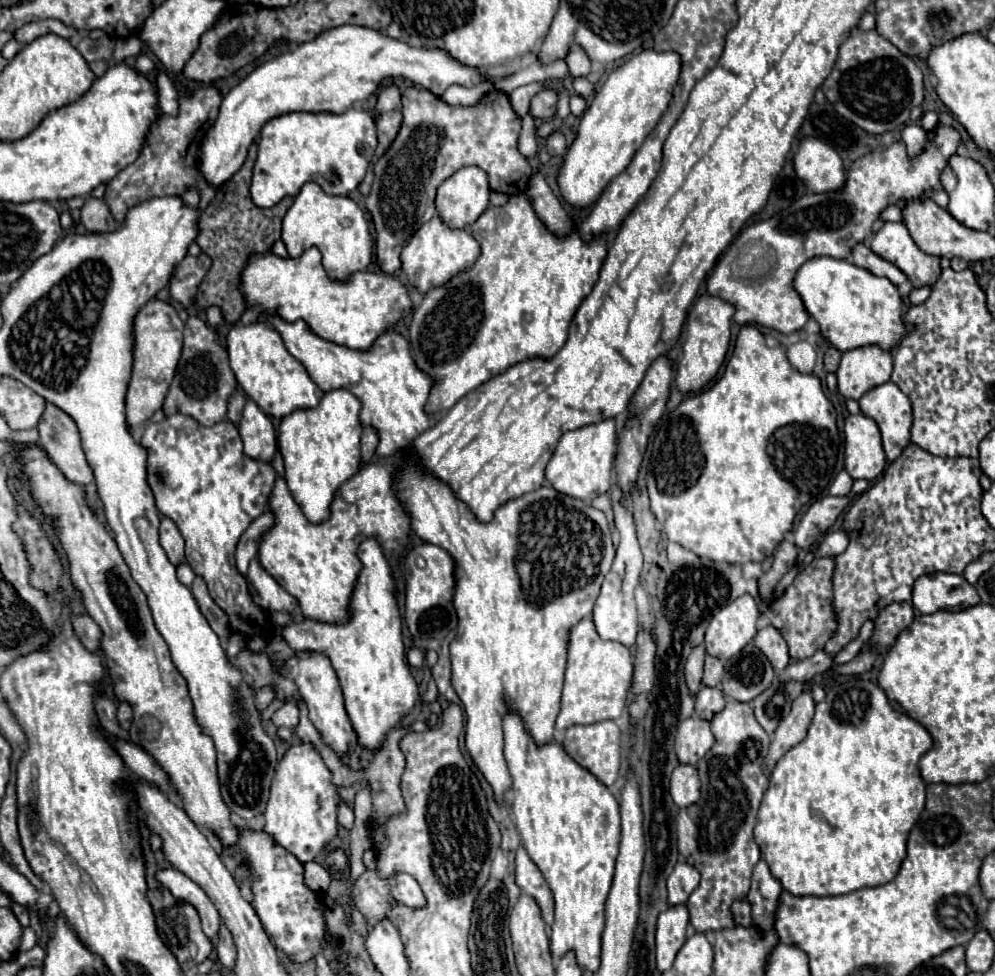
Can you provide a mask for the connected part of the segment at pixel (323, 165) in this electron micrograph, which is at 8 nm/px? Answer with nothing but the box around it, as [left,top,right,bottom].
[251,107,377,207]

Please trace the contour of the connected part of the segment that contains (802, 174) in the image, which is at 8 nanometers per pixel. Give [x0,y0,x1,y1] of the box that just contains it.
[793,139,845,193]

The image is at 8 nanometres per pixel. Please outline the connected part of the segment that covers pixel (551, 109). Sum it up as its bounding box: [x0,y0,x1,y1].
[531,89,557,121]

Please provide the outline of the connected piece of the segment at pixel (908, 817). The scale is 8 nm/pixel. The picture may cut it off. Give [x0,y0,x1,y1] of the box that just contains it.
[755,677,931,897]

